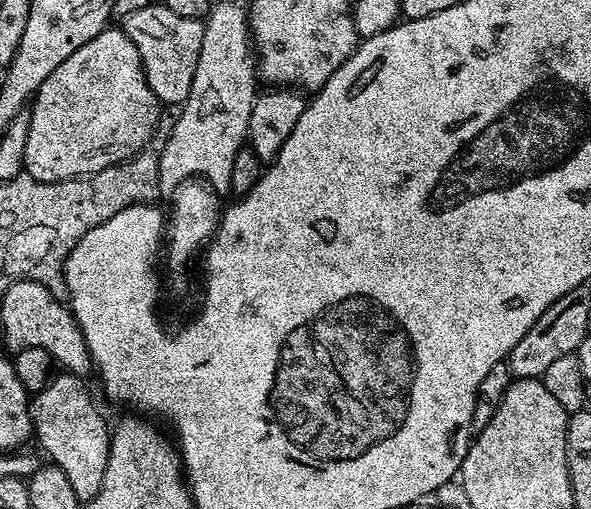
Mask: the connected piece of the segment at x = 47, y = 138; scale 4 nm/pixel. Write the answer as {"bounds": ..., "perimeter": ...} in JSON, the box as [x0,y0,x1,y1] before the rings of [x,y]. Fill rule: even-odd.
{"bounds":[24,29,160,183],"perimeter":[[[121,29],[101,31],[88,45],[80,45],[68,61],[48,73],[32,100],[28,145],[24,145],[25,174],[41,183],[62,183],[66,179],[85,179],[125,159],[131,159],[147,146],[158,127],[160,104],[146,80],[136,45]]]}

